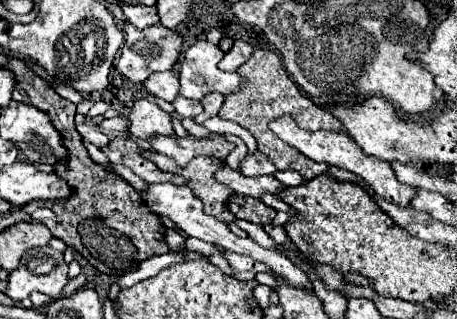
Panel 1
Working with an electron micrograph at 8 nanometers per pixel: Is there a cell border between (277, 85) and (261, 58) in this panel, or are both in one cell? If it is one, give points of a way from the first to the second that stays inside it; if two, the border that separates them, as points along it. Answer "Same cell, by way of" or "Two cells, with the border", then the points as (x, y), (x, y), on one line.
Same cell, by way of (273, 72)

